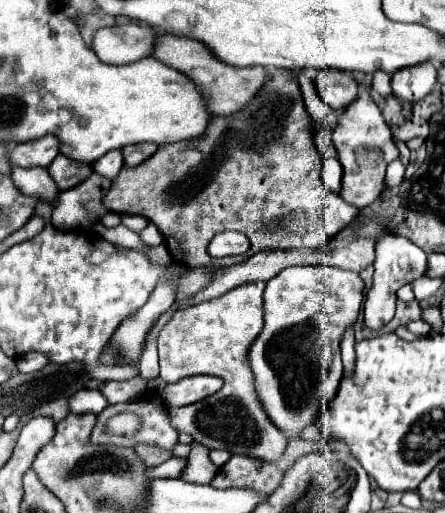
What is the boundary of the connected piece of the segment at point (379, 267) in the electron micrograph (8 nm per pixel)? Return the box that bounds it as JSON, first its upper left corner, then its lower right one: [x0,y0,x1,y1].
[363,231,427,329]

